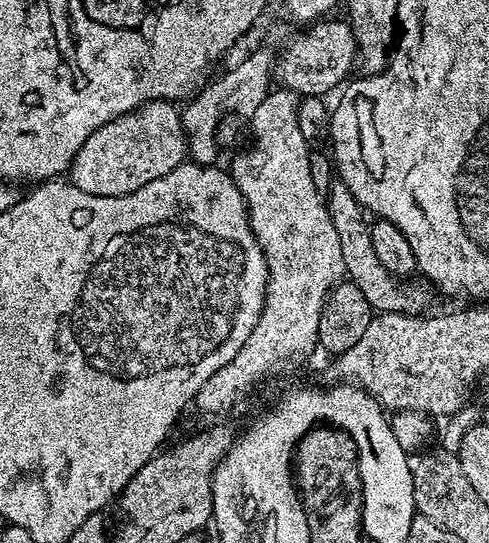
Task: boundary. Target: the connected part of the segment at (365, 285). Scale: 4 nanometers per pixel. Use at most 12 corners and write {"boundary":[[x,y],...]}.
{"boundary":[[344,183],[327,194],[348,280],[377,313],[420,313],[425,279],[398,279],[371,247],[371,221]]}

